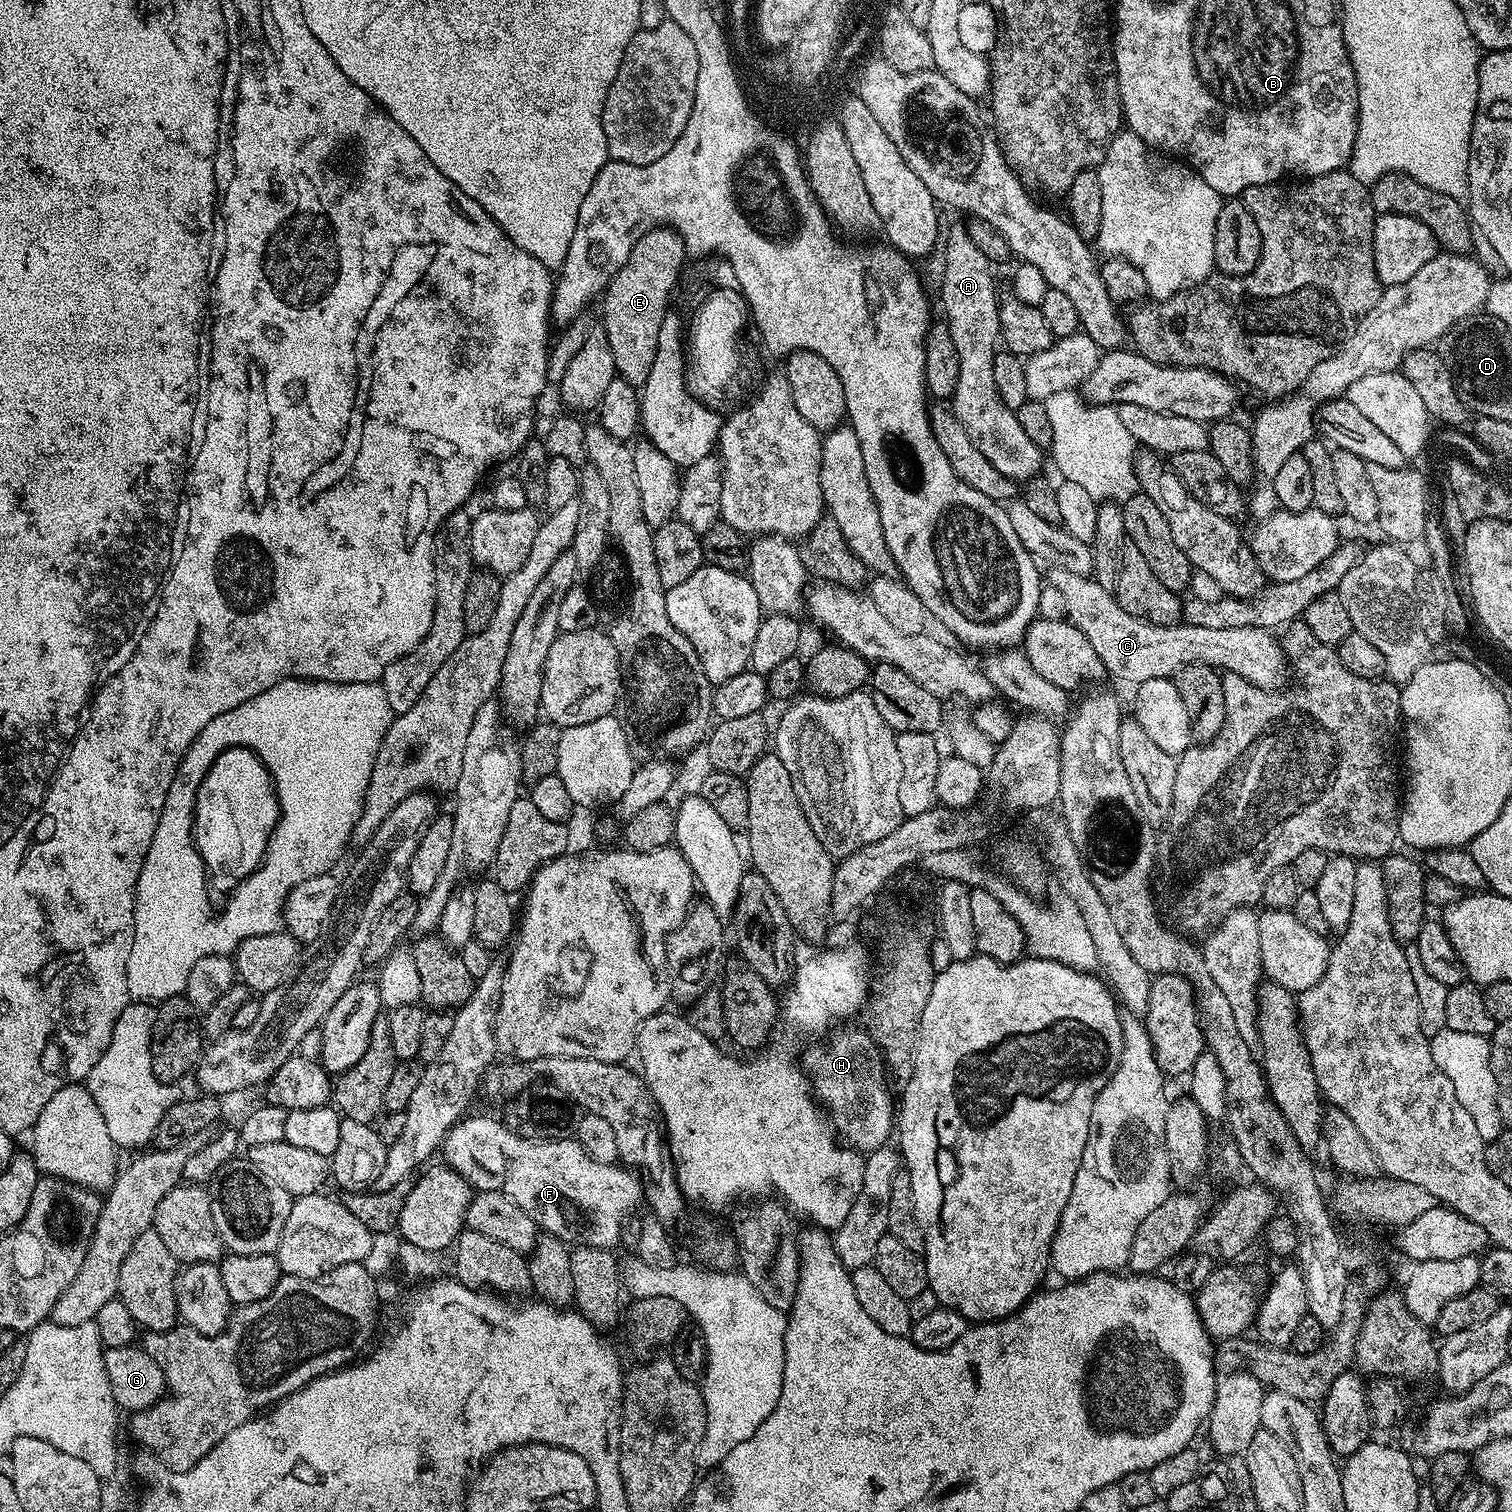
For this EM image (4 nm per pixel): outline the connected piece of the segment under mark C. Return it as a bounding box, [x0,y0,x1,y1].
[1047,568,1286,690]

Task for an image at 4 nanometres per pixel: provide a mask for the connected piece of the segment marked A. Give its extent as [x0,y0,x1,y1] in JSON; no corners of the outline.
[938,224,1046,482]

